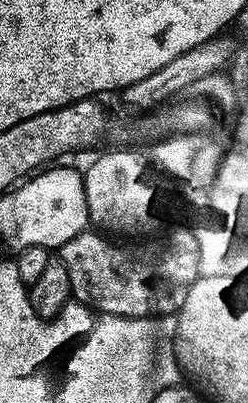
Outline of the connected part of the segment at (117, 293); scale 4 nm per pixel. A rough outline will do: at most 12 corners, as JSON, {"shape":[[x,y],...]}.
{"shape":[[191,228],[157,245],[85,231],[58,249],[81,305],[179,314],[202,275]]}

